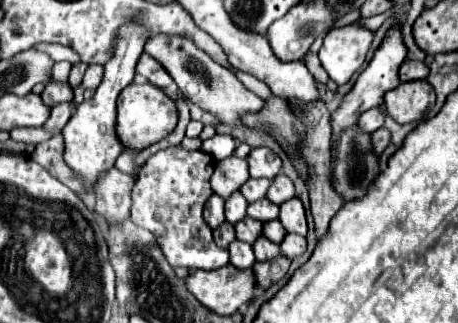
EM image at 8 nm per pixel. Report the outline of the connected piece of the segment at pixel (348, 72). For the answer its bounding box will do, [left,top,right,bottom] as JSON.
[319,23,373,85]

